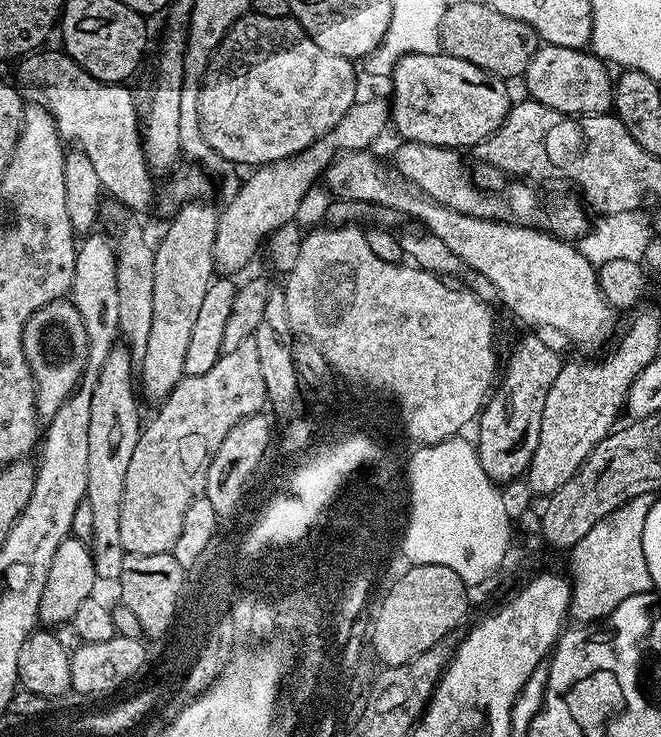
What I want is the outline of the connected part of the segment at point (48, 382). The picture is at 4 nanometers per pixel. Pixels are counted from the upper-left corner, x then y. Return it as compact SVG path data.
M71 299L50 302L30 317L22 332L22 350L36 383L36 410L41 417L52 417L80 383L88 357L86 326Z

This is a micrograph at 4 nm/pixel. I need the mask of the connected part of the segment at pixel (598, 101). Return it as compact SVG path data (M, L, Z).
M541 43L540 49L530 58L522 83L531 99L542 102L567 116L603 116L613 111L612 94L614 76L609 65L599 56L582 48L567 48Z

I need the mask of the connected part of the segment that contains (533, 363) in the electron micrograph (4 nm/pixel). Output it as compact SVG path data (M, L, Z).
M528 334L524 336L512 348L508 356L508 373L499 377L494 391L489 395L479 417L480 429L474 435L476 453L482 462L482 470L498 486L505 486L511 480L516 480L525 475L534 458L534 450L538 450L538 429L542 427L542 409L546 407L546 394L550 394L550 386L554 386L554 378L558 378L558 370L562 363L562 356L559 356L546 341L543 335Z

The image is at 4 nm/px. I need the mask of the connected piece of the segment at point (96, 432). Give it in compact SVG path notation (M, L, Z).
M124 346L112 347L110 354L106 354L106 362L102 362L98 382L94 382L94 398L90 398L90 474L86 478L86 486L88 487L86 502L90 506L90 515L94 521L94 534L90 541L92 561L97 577L101 581L119 581L122 574L122 558L126 554L122 546L121 533L122 490L126 490L126 469L130 467L130 457L134 455L134 446L138 446L142 427L140 404L136 401L136 392L138 396L132 353Z

